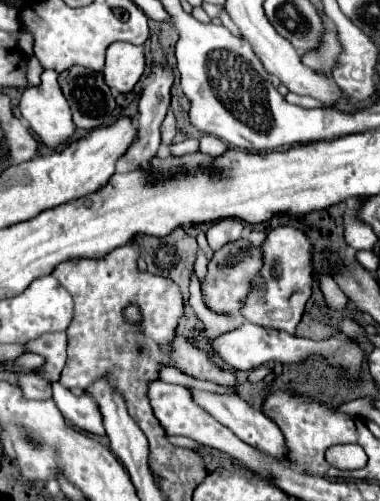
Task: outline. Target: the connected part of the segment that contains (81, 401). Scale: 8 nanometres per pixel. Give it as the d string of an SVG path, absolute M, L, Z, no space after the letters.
M59 382L53 384L53 400L57 402L57 408L65 416L65 420L87 434L103 436L103 422L101 422L101 412L97 404L89 396L75 396L71 390L63 388Z

